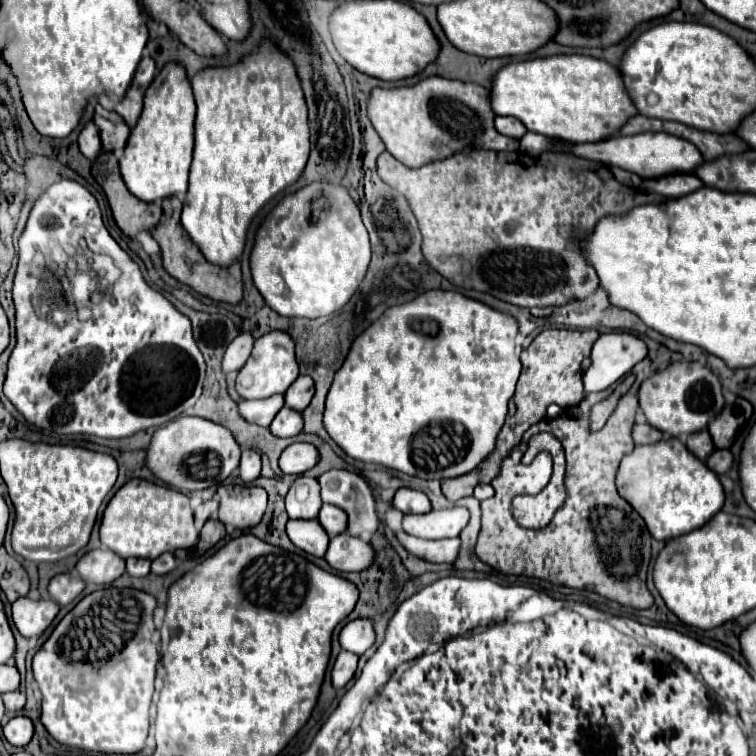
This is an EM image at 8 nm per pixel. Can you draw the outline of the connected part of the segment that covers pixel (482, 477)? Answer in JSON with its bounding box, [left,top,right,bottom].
[441,328,599,502]

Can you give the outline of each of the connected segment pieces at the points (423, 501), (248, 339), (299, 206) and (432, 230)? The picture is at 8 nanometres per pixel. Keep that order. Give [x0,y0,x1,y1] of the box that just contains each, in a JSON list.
[[393,488,431,514],[223,332,255,374],[249,182,371,318],[377,150,629,308]]

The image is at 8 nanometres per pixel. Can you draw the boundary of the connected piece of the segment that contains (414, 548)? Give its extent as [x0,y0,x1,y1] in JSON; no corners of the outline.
[397,532,461,564]

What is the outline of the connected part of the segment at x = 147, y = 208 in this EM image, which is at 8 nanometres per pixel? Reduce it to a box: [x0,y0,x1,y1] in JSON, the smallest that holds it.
[91,150,161,238]

